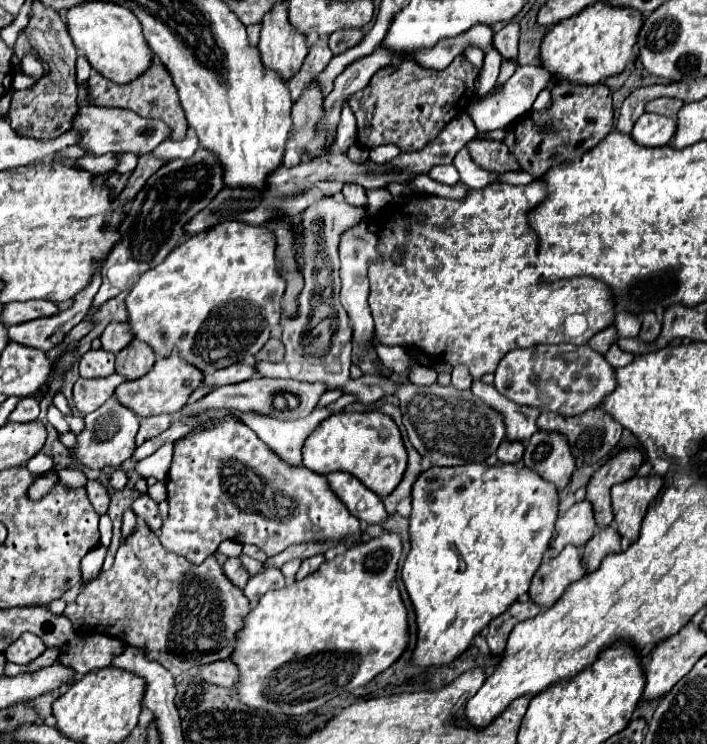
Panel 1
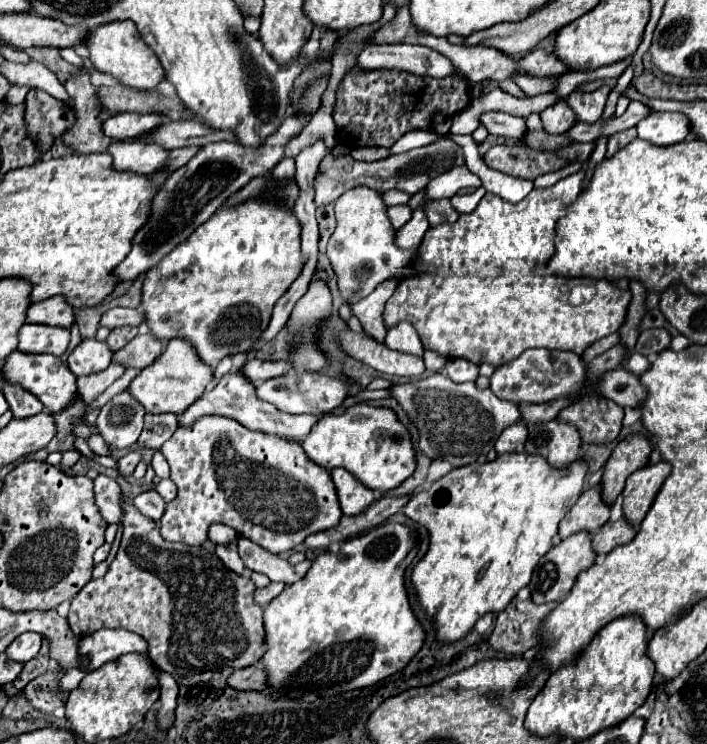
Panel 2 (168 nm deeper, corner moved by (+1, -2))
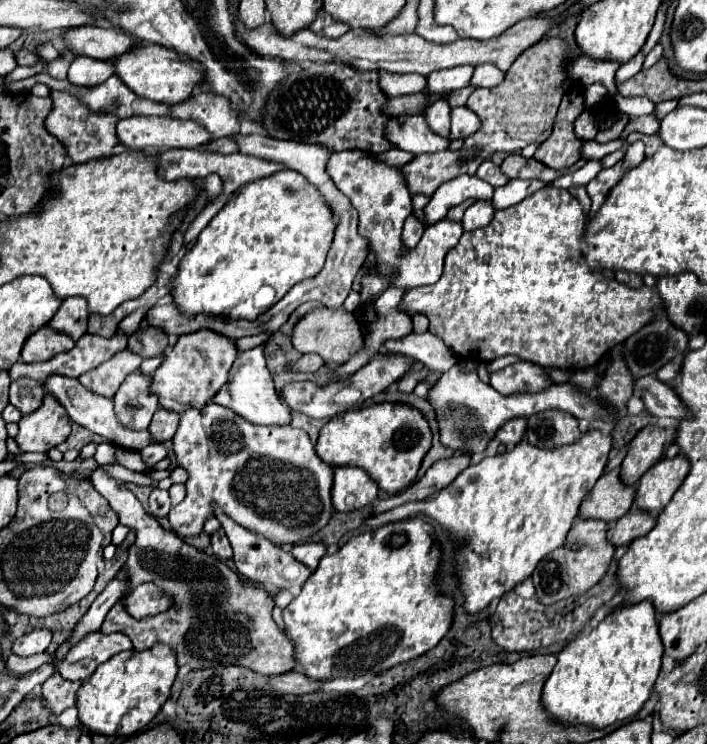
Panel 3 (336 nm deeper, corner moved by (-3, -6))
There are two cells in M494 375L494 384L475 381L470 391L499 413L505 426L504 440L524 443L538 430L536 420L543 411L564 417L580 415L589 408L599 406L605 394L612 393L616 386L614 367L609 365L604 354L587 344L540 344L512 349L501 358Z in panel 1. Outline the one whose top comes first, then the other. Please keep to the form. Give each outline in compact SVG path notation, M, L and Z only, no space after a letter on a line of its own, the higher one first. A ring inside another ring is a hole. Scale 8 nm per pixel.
M540 344L529 348L512 349L501 358L495 370L494 387L507 399L540 409L541 412L557 413L564 417L580 415L589 408L599 406L605 394L612 393L614 367L609 365L604 354L589 345Z
M481 380L472 383L470 391L474 397L478 397L485 405L499 413L505 426L504 440L526 443L538 430L536 420L542 413L540 409L521 406L497 392L494 384L487 385Z

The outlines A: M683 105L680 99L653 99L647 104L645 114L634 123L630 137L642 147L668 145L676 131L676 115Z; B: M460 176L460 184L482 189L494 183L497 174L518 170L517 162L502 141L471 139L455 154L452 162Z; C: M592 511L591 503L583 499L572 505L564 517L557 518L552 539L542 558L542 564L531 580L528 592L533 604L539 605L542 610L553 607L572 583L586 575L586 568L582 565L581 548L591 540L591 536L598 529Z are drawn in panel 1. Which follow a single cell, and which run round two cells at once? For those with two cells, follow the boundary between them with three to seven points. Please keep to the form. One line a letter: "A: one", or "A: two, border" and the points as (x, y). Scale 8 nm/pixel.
A: two, border (646, 112), (656, 112), (675, 118)
B: two, border (464, 148), (467, 149), (468, 155), (474, 162), (496, 174)
C: two, border (580, 549), (575, 545), (569, 544), (557, 556), (542, 562)

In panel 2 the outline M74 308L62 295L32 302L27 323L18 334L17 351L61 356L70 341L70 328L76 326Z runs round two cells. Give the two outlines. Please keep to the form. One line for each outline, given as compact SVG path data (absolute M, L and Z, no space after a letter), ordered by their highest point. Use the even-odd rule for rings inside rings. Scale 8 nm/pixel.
M56 295L45 301L32 302L27 311L27 323L70 330L76 326L74 315L74 308L71 308L64 296Z
M26 323L18 334L17 351L61 356L69 345L70 334L70 330L61 327Z

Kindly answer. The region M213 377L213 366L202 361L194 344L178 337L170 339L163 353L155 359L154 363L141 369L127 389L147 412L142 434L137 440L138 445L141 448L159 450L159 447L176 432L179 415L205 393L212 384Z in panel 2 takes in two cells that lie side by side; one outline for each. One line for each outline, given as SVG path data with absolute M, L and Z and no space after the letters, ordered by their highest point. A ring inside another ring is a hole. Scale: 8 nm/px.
M175 337L166 343L163 353L155 359L154 363L141 369L127 390L148 413L181 415L205 393L205 390L212 384L213 377L213 366L202 361L194 344Z
M146 413L142 434L137 443L141 448L157 449L170 439L179 424L179 415L174 413Z

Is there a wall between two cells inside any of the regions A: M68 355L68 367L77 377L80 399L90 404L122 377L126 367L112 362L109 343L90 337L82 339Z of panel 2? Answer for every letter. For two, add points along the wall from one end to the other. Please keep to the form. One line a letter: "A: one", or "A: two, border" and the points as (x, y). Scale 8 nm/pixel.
A: two, border (111, 362), (102, 370), (83, 374), (77, 378)

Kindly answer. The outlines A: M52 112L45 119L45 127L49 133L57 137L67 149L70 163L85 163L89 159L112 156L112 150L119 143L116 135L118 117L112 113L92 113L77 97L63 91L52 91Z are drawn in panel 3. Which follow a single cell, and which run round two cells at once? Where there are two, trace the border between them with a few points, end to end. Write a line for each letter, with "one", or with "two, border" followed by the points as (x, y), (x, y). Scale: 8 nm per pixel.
A: one

